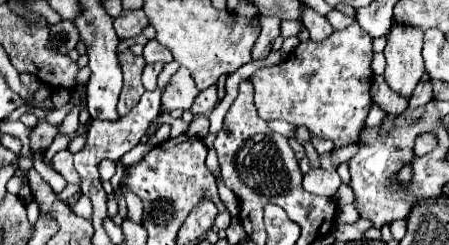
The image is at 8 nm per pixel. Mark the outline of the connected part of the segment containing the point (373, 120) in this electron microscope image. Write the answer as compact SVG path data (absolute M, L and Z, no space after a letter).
M375 102L371 104L371 109L365 121L365 127L379 126L382 120L386 117L387 113L383 111Z

